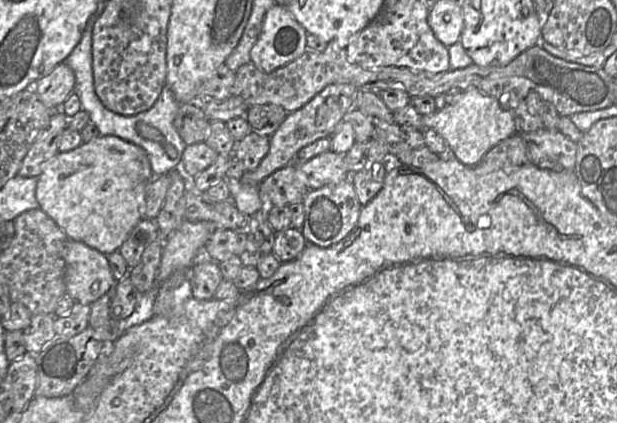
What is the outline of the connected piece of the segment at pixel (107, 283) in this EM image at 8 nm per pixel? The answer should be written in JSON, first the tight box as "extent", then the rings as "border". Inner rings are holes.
{"extent":[64,239,117,305],"border":[[[67,239],[64,248],[65,285],[75,302],[90,305],[117,283],[106,255]]]}

